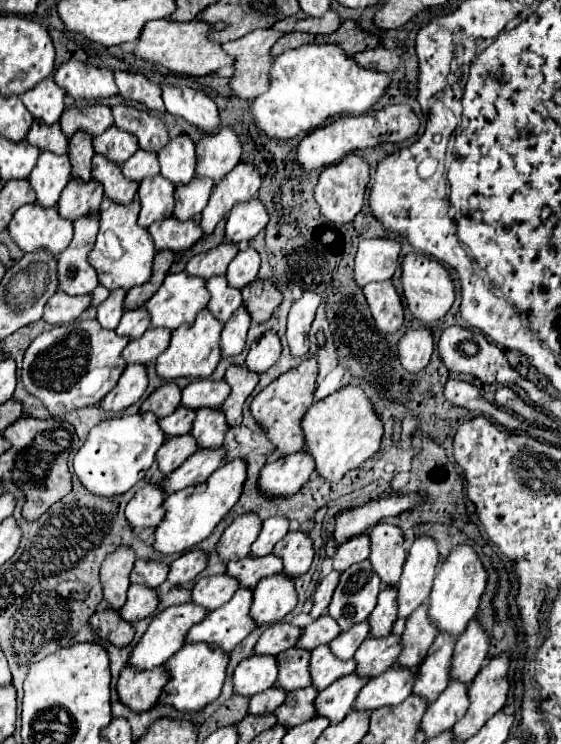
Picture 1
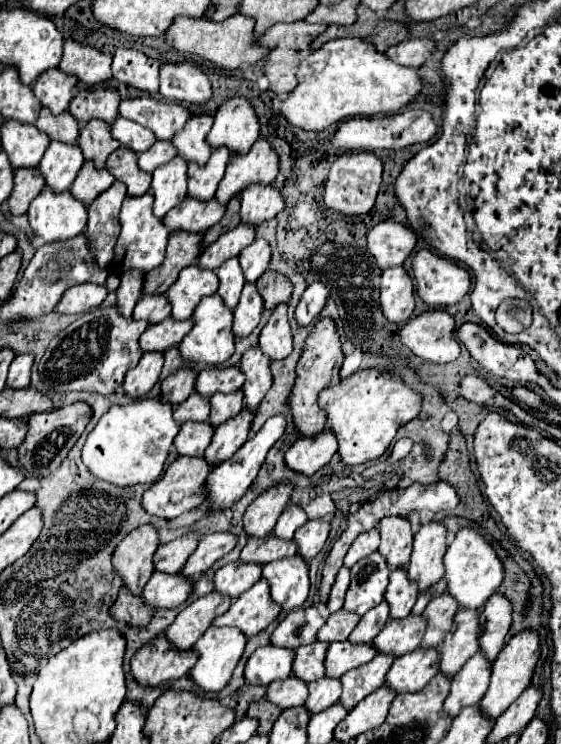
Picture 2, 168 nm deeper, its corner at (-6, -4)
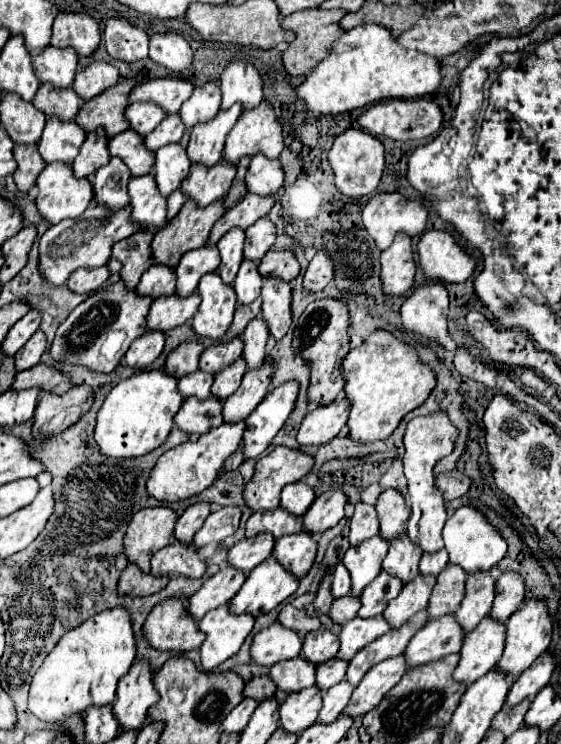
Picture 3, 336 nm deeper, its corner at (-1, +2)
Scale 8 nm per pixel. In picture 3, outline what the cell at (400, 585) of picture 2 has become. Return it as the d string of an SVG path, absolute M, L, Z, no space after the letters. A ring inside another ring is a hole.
M407 534L397 536L389 542L389 552L383 560L383 568L399 576L403 584L413 580L413 576L419 574L419 560L421 560L421 548L409 540Z

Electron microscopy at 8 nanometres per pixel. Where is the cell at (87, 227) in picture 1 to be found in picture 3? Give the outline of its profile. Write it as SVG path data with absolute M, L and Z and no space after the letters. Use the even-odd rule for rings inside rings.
M113 156L109 164L101 166L91 178L95 198L101 204L107 204L111 210L123 208L125 204L129 204L129 192L127 192L129 178L131 178L131 172L125 166L125 162Z

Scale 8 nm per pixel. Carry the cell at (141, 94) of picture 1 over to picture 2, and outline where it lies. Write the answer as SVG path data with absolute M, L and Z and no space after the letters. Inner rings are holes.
M130 48L116 50L112 62L112 74L118 82L144 90L150 96L158 96L158 88L160 88L158 68L160 68L158 60L152 60L142 52Z

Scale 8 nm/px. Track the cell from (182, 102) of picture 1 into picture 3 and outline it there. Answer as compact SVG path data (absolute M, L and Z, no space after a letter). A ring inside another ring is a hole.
M155 32L149 36L149 58L157 64L163 64L173 74L183 76L193 62L193 50L181 34Z

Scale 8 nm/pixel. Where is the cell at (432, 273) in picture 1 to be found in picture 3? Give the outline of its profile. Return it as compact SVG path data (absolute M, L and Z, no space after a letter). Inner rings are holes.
M427 230L417 252L425 276L443 284L465 282L477 268L477 260L447 230Z

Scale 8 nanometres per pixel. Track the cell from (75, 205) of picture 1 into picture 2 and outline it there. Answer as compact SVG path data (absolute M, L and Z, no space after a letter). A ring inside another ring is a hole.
M86 162L82 166L82 170L78 172L70 194L74 198L78 198L82 204L90 206L102 192L106 192L110 188L110 184L114 184L114 176L104 168L104 170L96 170L92 162Z

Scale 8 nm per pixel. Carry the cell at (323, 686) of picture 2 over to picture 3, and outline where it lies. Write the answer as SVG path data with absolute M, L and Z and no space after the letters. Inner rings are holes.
M337 656L327 660L327 662L323 662L323 664L319 664L317 666L317 686L321 690L327 690L327 688L339 684L345 678L347 666L349 666L349 662L341 660Z

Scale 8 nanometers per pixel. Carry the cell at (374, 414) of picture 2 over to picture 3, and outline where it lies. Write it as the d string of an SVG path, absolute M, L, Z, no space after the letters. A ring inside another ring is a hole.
M375 330L361 346L353 348L343 360L347 378L345 394L351 400L349 436L357 442L375 442L389 438L405 414L421 406L435 388L435 372L421 362L417 350L395 338L391 332Z

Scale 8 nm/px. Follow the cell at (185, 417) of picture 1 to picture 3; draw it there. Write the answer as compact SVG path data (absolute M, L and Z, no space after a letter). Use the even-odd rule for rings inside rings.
M195 370L179 378L179 392L183 394L183 398L197 396L199 400L205 400L211 396L211 384L213 384L213 376L209 376L209 372Z

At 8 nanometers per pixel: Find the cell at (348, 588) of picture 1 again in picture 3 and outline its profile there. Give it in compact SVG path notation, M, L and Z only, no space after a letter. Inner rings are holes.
M377 534L369 540L363 540L359 546L351 546L345 552L343 564L347 566L353 580L351 594L361 596L365 586L373 582L373 578L381 572L381 564L387 548L389 548L389 542L381 534Z

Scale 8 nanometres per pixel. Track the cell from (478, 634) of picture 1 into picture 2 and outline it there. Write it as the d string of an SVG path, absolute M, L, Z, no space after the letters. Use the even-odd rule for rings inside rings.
M498 592L490 596L484 610L480 612L480 632L478 632L478 644L480 652L488 662L494 662L498 652L504 646L506 634L510 630L512 622L512 606L506 598L502 598Z

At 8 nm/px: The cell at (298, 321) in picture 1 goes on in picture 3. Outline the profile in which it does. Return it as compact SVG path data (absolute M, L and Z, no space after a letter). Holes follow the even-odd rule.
M317 252L311 260L311 264L307 266L305 278L303 278L303 286L309 292L321 292L329 282L333 280L333 262L331 256L327 252Z

